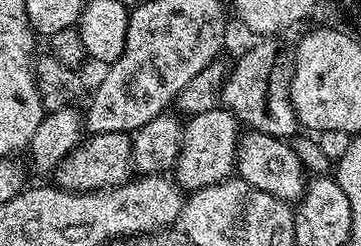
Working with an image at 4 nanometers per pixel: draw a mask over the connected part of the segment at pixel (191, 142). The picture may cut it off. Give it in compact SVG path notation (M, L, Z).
M220 106L212 107L207 113L192 116L184 124L177 164L171 172L172 178L182 192L192 193L230 178L235 171L238 138L239 124L236 117Z

